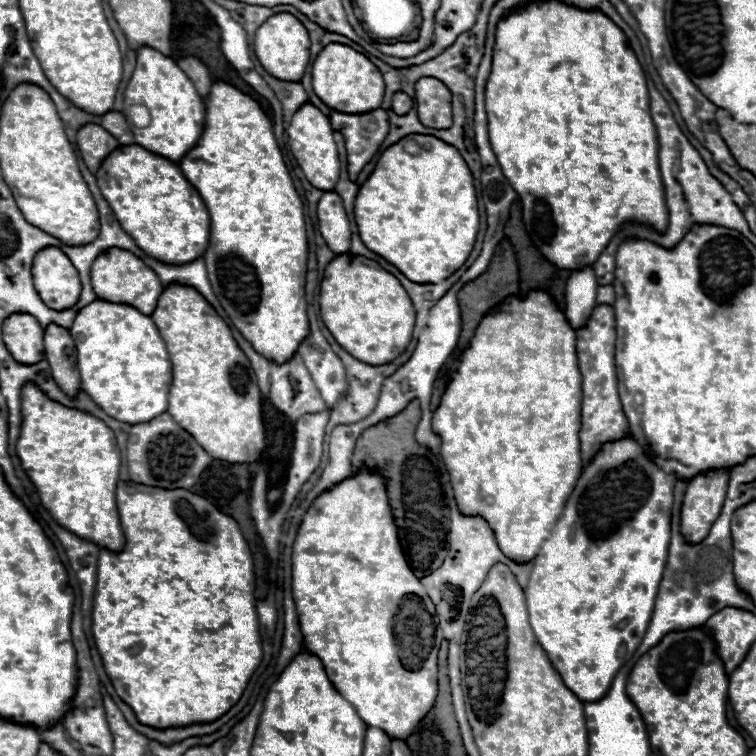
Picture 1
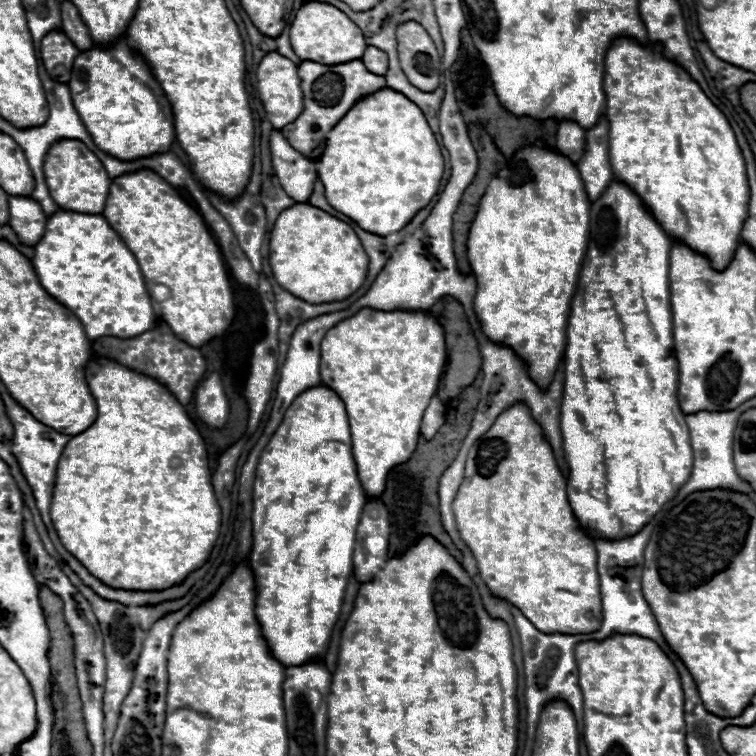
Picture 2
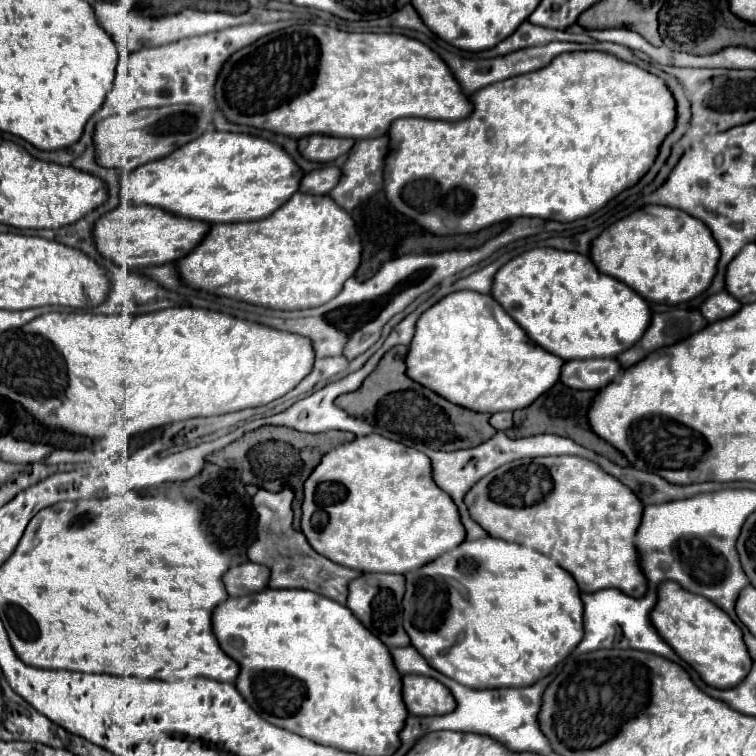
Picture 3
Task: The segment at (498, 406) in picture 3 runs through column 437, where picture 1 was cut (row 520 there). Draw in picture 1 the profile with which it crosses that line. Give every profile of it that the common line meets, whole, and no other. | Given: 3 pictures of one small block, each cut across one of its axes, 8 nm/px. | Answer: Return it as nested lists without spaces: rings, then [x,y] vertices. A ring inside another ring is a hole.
[[[362,468],[356,476],[350,476],[350,480],[344,480],[344,484],[336,486],[332,492],[320,494],[314,500],[314,504],[310,506],[310,510],[306,512],[306,516],[300,524],[300,530],[298,530],[298,536],[296,536],[296,542],[294,542],[294,550],[292,550],[292,596],[294,596],[294,604],[296,604],[300,632],[302,632],[302,638],[304,638],[304,648],[310,654],[320,658],[332,686],[340,692],[342,698],[346,698],[356,708],[358,716],[362,718],[362,722],[366,726],[376,726],[376,728],[384,730],[390,738],[398,738],[398,740],[406,742],[436,702],[436,696],[438,696],[438,648],[440,648],[440,642],[444,638],[440,636],[438,616],[436,616],[436,608],[434,608],[432,600],[428,598],[424,586],[412,574],[412,570],[408,568],[408,562],[404,560],[404,554],[402,554],[402,548],[400,548],[400,542],[398,542],[398,536],[396,536],[396,526],[394,526],[394,520],[392,520],[392,510],[390,510],[390,504],[388,504],[386,486],[384,486],[382,476]]]

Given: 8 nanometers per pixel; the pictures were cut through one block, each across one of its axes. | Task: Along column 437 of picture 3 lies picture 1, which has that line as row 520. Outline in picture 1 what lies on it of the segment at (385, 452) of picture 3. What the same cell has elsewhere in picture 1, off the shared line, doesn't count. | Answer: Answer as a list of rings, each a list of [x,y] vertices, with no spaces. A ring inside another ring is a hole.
[[[532,290],[526,298],[518,298],[518,296],[510,296],[502,302],[502,306],[498,306],[496,310],[492,310],[490,314],[486,314],[486,318],[482,318],[480,326],[476,328],[476,334],[470,340],[468,350],[462,356],[462,362],[458,366],[458,372],[454,374],[454,378],[450,380],[440,406],[434,412],[434,422],[432,422],[432,430],[434,434],[440,436],[442,446],[440,446],[441,459],[446,464],[446,470],[450,474],[450,483],[454,490],[454,498],[458,504],[460,514],[464,516],[484,516],[484,520],[488,522],[488,526],[492,528],[498,546],[502,548],[504,556],[508,556],[510,560],[518,562],[518,564],[526,564],[532,558],[536,558],[540,544],[546,540],[546,536],[550,534],[550,530],[554,528],[556,520],[560,518],[564,504],[568,500],[568,496],[572,494],[572,488],[576,484],[576,480],[580,478],[580,442],[578,442],[578,430],[580,430],[580,400],[582,400],[582,376],[578,370],[578,360],[576,360],[576,332],[572,332],[572,328],[568,328],[568,320],[564,320],[564,314],[556,308],[552,296],[544,290]]]

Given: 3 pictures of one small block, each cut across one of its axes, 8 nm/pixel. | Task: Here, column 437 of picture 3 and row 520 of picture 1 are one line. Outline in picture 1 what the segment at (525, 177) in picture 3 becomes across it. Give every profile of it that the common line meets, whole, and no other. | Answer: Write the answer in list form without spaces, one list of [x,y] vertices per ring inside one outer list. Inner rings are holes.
[[[118,482],[116,502],[118,502],[120,524],[126,536],[126,546],[118,554],[110,550],[100,550],[98,580],[96,580],[94,606],[92,606],[92,634],[96,640],[96,648],[102,656],[106,674],[110,676],[116,694],[134,710],[136,718],[142,724],[148,724],[158,730],[166,730],[166,728],[182,728],[190,724],[208,724],[212,720],[218,720],[240,700],[252,674],[262,662],[262,638],[260,638],[260,624],[256,616],[256,598],[254,598],[254,588],[256,588],[254,560],[240,532],[240,526],[234,518],[218,512],[206,498],[196,496],[188,490],[160,490],[160,488],[148,488],[144,484]]]

